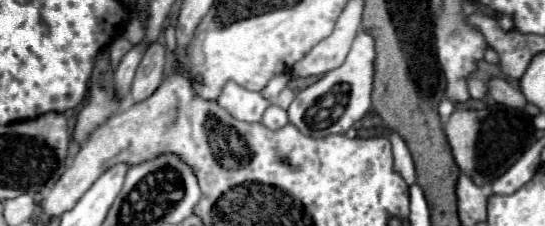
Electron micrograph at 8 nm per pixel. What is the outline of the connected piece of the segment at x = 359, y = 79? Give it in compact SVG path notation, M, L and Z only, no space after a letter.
M359 31L345 63L317 83L301 89L295 101L289 105L289 123L295 125L307 137L327 137L333 133L345 133L371 109L371 87L373 87L373 61L375 61L375 39L367 31Z

